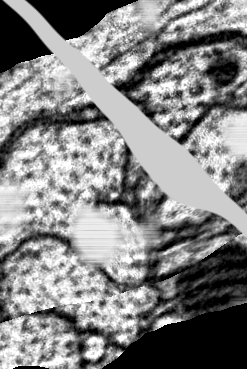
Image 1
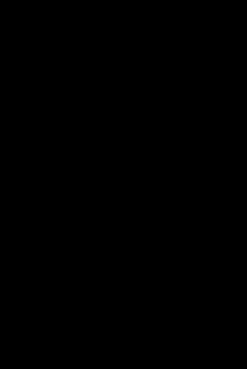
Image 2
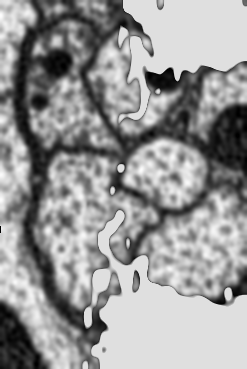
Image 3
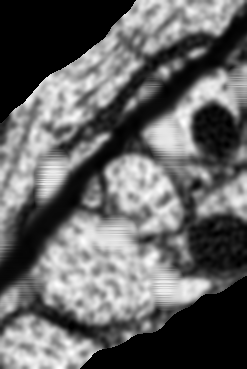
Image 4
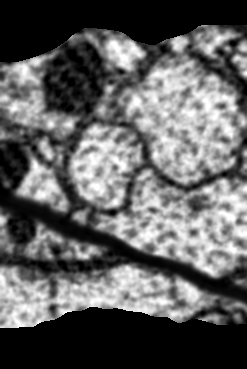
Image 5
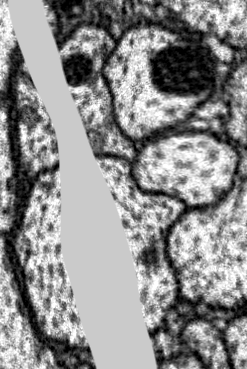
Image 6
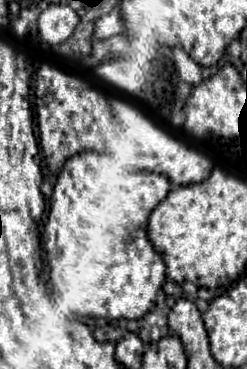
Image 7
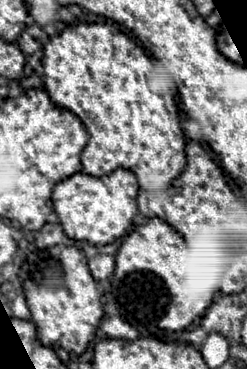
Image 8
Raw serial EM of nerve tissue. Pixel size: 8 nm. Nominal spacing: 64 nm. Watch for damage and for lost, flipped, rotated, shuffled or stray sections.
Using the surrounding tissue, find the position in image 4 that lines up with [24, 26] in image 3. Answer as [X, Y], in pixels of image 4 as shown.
[208, 27]

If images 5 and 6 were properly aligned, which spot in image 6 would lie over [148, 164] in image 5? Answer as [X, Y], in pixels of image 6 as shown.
[187, 210]

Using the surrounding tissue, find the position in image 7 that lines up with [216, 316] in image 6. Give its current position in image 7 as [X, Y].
[199, 296]

